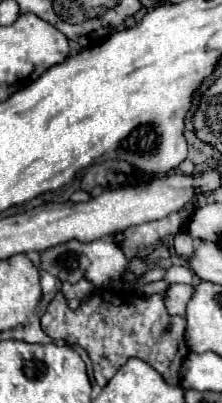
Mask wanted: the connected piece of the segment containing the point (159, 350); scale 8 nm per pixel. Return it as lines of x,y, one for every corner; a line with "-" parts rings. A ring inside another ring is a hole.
111,290
111,302
105,296
93,292
87,296
77,310
67,306
63,292
57,292
49,308
41,316
41,328
53,340
65,340
67,344
79,344
93,362
95,380
99,386
105,386
115,372
129,360
139,358
151,364
167,384
179,384
179,366
189,354
185,344
185,318
171,316
165,308
165,294
139,294
127,290

